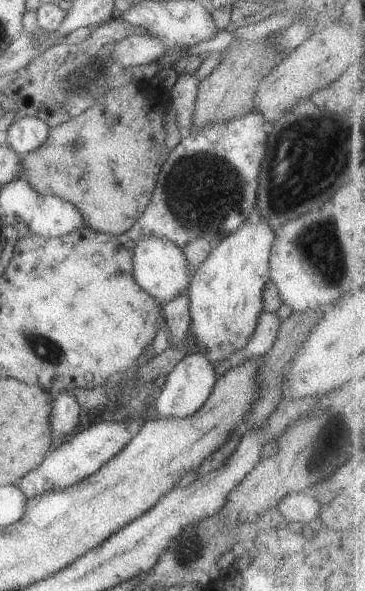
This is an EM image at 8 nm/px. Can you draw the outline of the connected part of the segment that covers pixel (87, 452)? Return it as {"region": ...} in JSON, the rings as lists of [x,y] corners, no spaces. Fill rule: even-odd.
{"region":[[[113,421],[96,423],[84,429],[71,439],[64,442],[60,447],[45,455],[42,463],[31,469],[16,484],[21,492],[28,498],[43,494],[46,491],[59,490],[70,487],[93,473],[96,473],[104,464],[107,464],[113,457],[116,457],[128,445],[133,438],[128,430],[129,421]]]}

